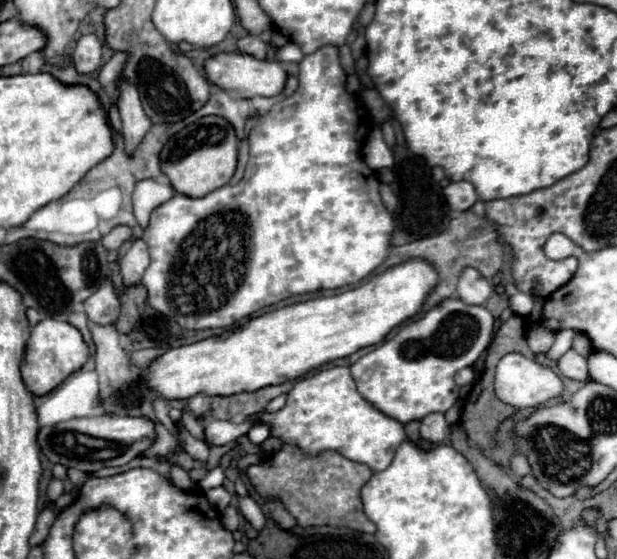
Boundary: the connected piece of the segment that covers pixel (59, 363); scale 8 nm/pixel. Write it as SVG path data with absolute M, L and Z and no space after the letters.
M46 318L32 328L30 340L26 344L26 356L22 364L22 378L26 388L34 396L46 396L56 386L60 386L72 372L80 370L88 360L88 346L82 340L82 334L68 322Z

